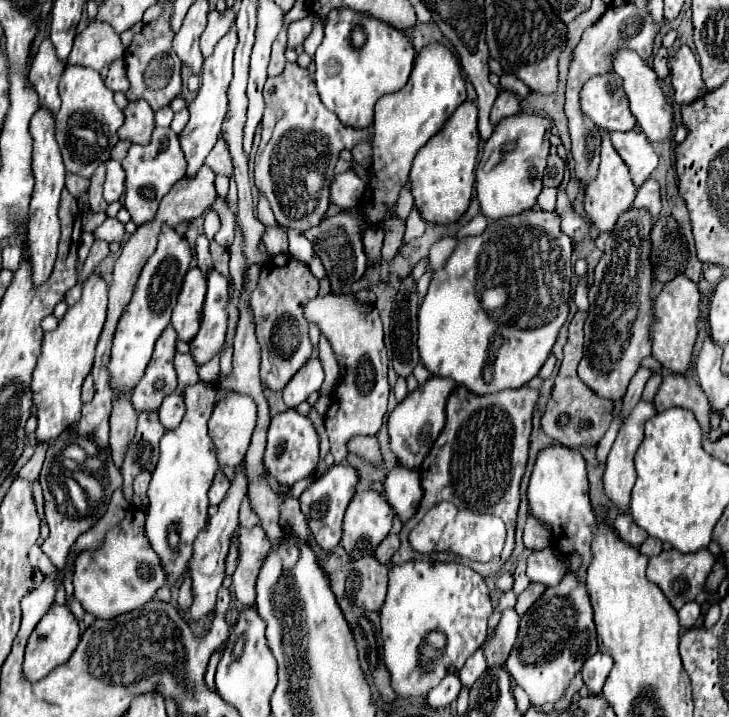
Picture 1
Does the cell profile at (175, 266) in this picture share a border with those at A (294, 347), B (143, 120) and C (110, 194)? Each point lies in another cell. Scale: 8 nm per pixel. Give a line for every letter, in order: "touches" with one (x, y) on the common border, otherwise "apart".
A: apart
B: apart
C: apart

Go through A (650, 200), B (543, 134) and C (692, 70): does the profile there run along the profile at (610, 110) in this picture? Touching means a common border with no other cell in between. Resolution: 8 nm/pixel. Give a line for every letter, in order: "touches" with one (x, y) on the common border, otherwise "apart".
A: apart
B: apart
C: apart

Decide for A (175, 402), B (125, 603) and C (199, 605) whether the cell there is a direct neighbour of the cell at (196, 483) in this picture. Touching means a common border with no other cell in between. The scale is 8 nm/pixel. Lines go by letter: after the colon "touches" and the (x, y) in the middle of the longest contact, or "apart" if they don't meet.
A: touches (184, 414)
B: touches (154, 549)
C: touches (193, 543)

